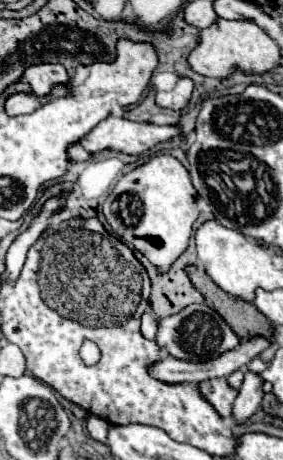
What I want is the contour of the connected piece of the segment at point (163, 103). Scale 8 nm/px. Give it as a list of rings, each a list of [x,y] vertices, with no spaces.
[[[179,78],[173,90],[157,92],[157,106],[171,108],[171,110],[183,110],[191,98],[191,92],[193,92],[193,80]]]

